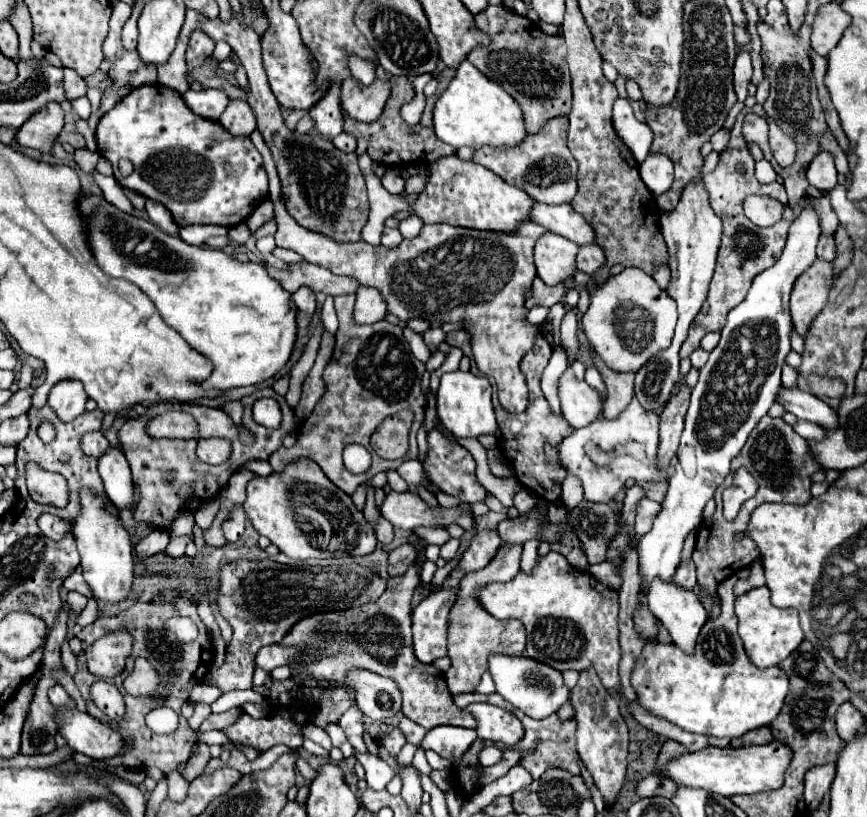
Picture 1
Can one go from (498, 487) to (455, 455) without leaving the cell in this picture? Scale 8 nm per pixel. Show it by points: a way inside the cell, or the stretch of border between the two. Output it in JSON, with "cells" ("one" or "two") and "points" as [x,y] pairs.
{"cells":"two","points":[[458,443],[462,447],[465,447],[476,460],[476,477],[478,478],[478,481],[484,486],[484,489],[487,491],[488,495]]}

